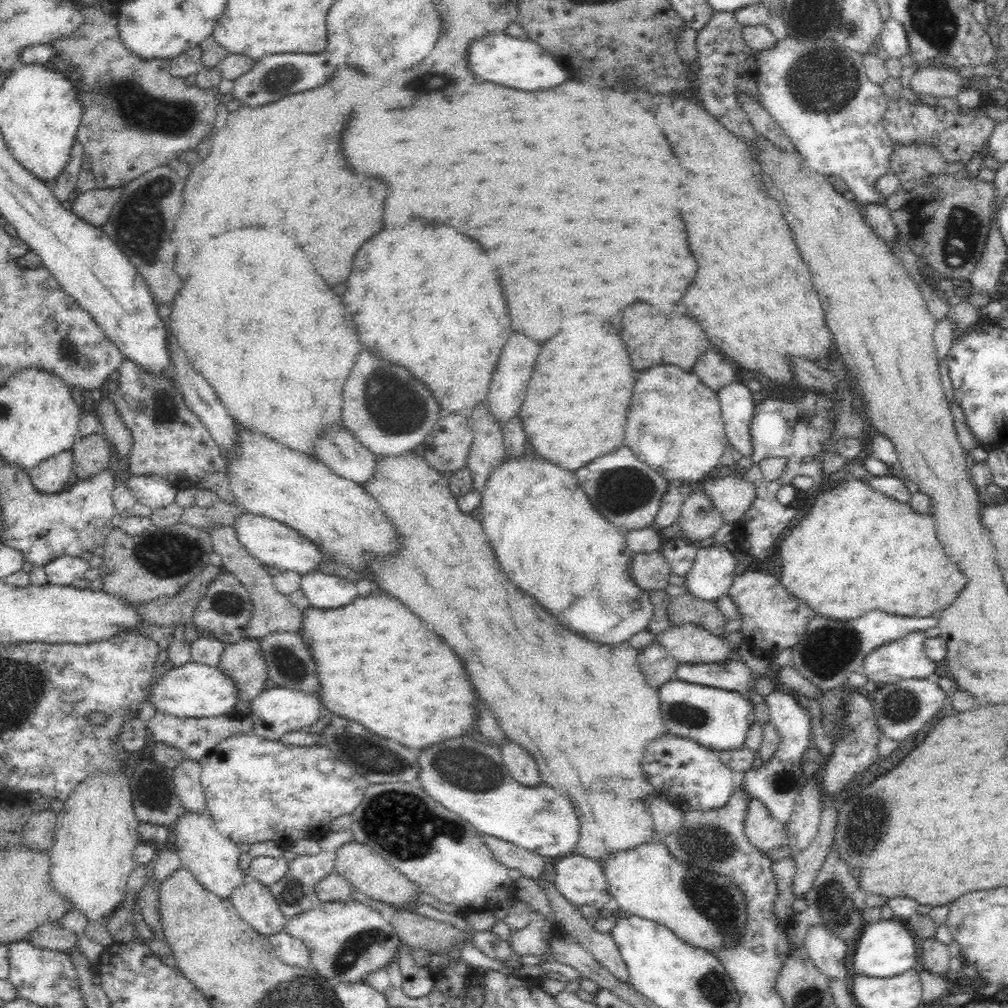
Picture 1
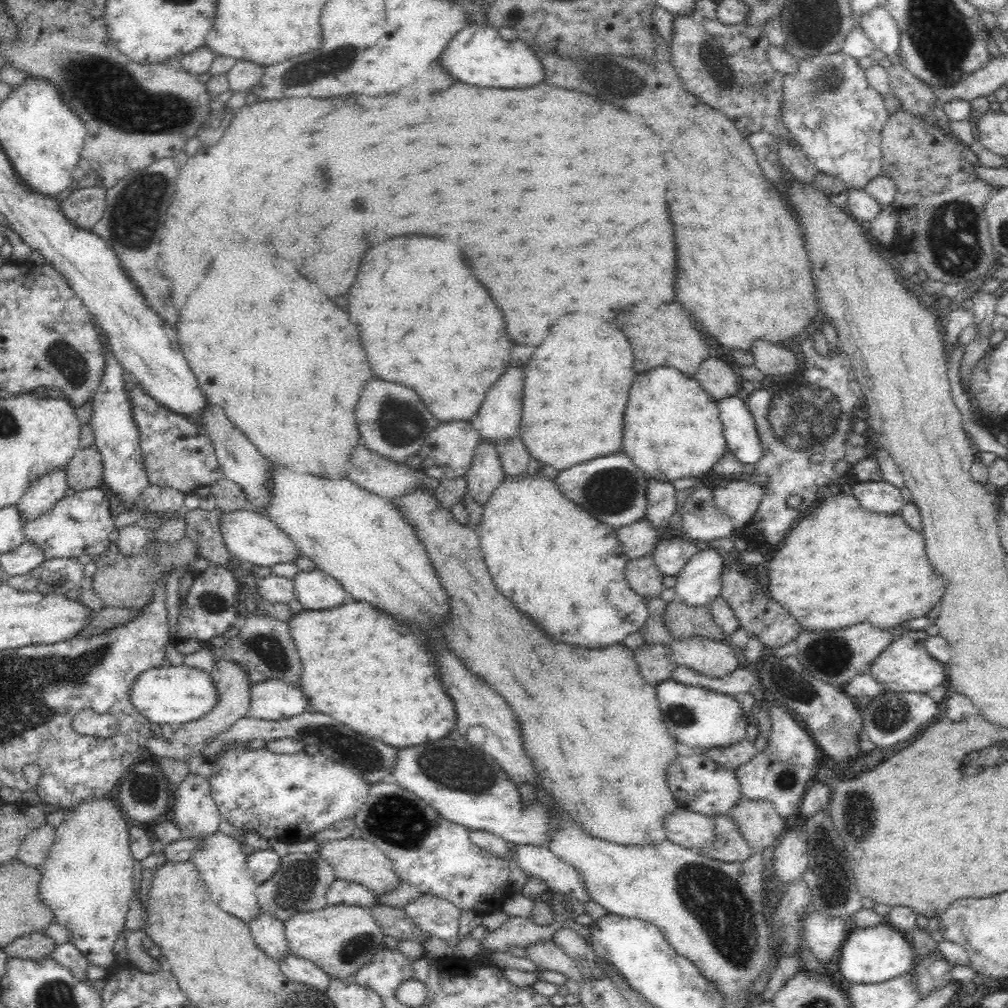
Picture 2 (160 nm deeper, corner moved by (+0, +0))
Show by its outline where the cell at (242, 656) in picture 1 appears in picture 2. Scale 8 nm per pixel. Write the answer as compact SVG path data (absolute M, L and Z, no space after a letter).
M221 658L209 673L212 681L214 681L214 692L216 692L216 702L212 710L208 714L204 714L202 718L198 718L198 720L174 726L174 734L169 739L163 739L158 734L148 738L144 744L147 748L146 758L152 761L158 758L168 758L188 762L190 758L201 756L212 761L212 756L208 757L206 754L203 754L205 746L210 741L220 738L226 730L230 730L237 720L248 716L250 708L250 682L246 678L247 671L242 669L240 665L234 664L234 661L226 661Z

